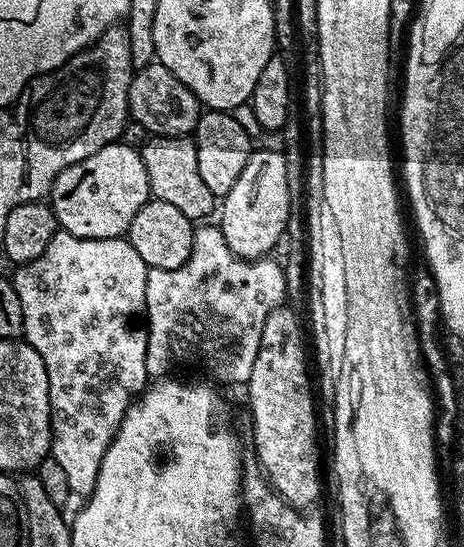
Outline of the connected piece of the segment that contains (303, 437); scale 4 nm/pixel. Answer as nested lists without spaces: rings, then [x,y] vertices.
[[[285,304],[283,306],[279,306],[278,308],[274,308],[274,312],[270,312],[270,316],[266,316],[266,325],[262,328],[262,344],[258,348],[258,360],[254,360],[254,372],[250,372],[250,380],[246,384],[246,390],[248,390],[248,406],[252,409],[252,440],[256,444],[256,458],[260,461],[260,466],[262,469],[268,473],[268,478],[272,481],[271,489],[275,491],[275,493],[279,494],[281,498],[284,499],[285,502],[288,503],[289,506],[294,506],[297,508],[312,508],[312,505],[315,504],[316,501],[320,498],[320,446],[316,443],[316,404],[318,405],[317,399],[312,399],[312,392],[314,396],[314,378],[308,375],[308,350],[304,347],[304,332],[306,336],[306,330],[300,327],[300,318],[295,314],[294,311],[290,308],[291,305]]]

